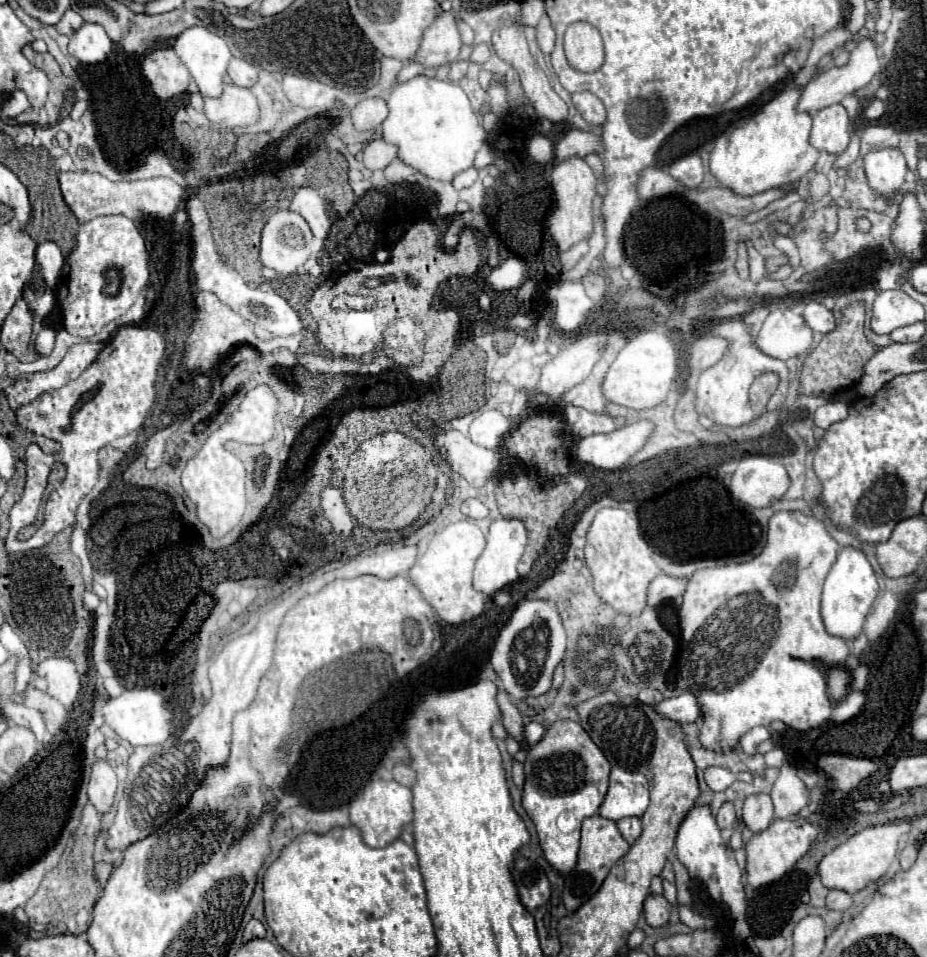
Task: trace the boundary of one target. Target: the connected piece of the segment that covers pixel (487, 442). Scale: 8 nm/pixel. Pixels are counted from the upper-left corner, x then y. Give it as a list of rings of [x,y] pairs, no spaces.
[[[489,409],[483,411],[469,429],[471,441],[487,447],[487,449],[495,449],[503,443],[503,439],[513,431],[513,423],[509,417],[505,417],[501,411],[497,409]]]

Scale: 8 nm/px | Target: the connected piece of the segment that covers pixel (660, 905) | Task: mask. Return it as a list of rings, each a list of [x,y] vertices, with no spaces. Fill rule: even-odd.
[[[649,893],[643,903],[643,913],[649,925],[665,925],[671,915],[671,905],[663,895]]]

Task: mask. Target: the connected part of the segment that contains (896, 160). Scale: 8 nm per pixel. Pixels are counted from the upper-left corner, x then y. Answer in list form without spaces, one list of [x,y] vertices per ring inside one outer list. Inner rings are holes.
[[[881,149],[867,153],[865,175],[869,187],[883,199],[891,201],[895,195],[901,193],[901,187],[905,183],[907,165],[903,153],[899,149]]]

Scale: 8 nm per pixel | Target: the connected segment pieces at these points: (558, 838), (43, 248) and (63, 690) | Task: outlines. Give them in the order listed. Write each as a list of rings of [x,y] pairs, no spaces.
[[[557,721],[547,729],[545,739],[527,751],[527,759],[523,761],[523,771],[525,771],[525,783],[523,783],[521,805],[523,805],[525,813],[531,817],[531,821],[535,823],[539,845],[543,849],[545,859],[561,875],[567,875],[577,863],[581,821],[599,811],[599,805],[603,803],[605,793],[607,793],[611,765],[605,759],[605,755],[599,751],[599,747],[591,741],[587,731],[577,721]]]
[[[41,243],[37,247],[37,263],[41,267],[41,275],[43,275],[45,283],[53,289],[57,285],[57,279],[61,275],[63,263],[65,263],[61,249],[55,243]]]
[[[45,659],[37,667],[37,675],[43,677],[49,687],[47,691],[59,699],[67,709],[73,707],[81,689],[81,675],[75,669],[75,663],[69,659]]]

